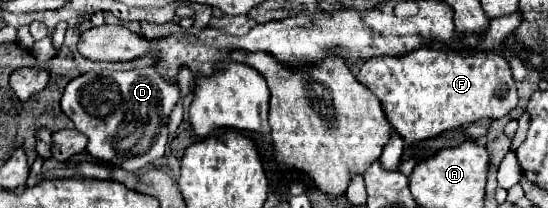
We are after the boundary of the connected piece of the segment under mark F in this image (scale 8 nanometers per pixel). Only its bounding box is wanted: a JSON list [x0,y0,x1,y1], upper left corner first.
[356,48,518,142]

